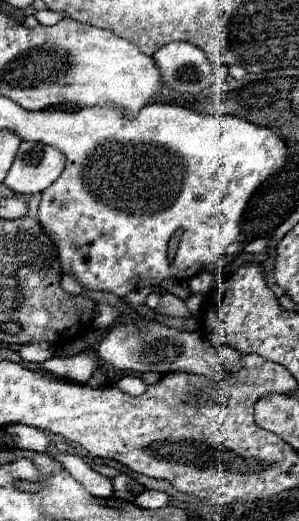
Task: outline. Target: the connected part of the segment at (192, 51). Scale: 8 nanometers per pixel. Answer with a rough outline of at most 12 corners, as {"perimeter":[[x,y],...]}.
{"perimeter":[[174,41],[152,57],[170,89],[200,93],[214,65],[196,45]]}

